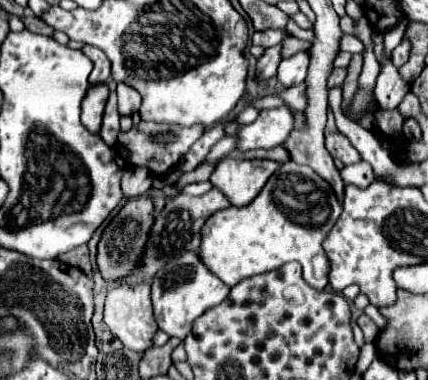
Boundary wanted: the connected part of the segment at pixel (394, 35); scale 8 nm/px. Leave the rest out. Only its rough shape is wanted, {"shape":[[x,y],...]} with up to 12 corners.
{"shape":[[409,20],[399,22],[383,38],[383,56],[391,58],[391,50],[401,44]]}

